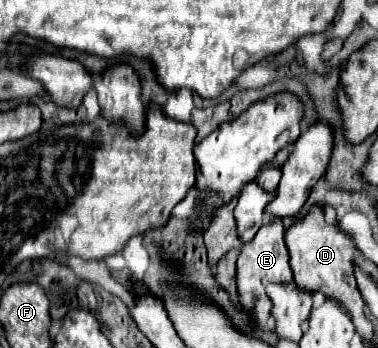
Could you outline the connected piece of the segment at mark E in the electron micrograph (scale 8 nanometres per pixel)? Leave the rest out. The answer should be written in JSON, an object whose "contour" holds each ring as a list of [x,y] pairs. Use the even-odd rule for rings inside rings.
{"contour":[[[273,218],[271,222],[267,222],[265,226],[259,228],[257,236],[251,242],[243,244],[243,250],[237,260],[237,290],[241,296],[241,306],[253,312],[253,316],[261,328],[267,326],[267,318],[273,308],[271,298],[265,292],[267,284],[293,280],[291,266],[289,266],[289,252],[283,242],[283,234],[285,234],[285,228],[283,228],[281,218]]]}

